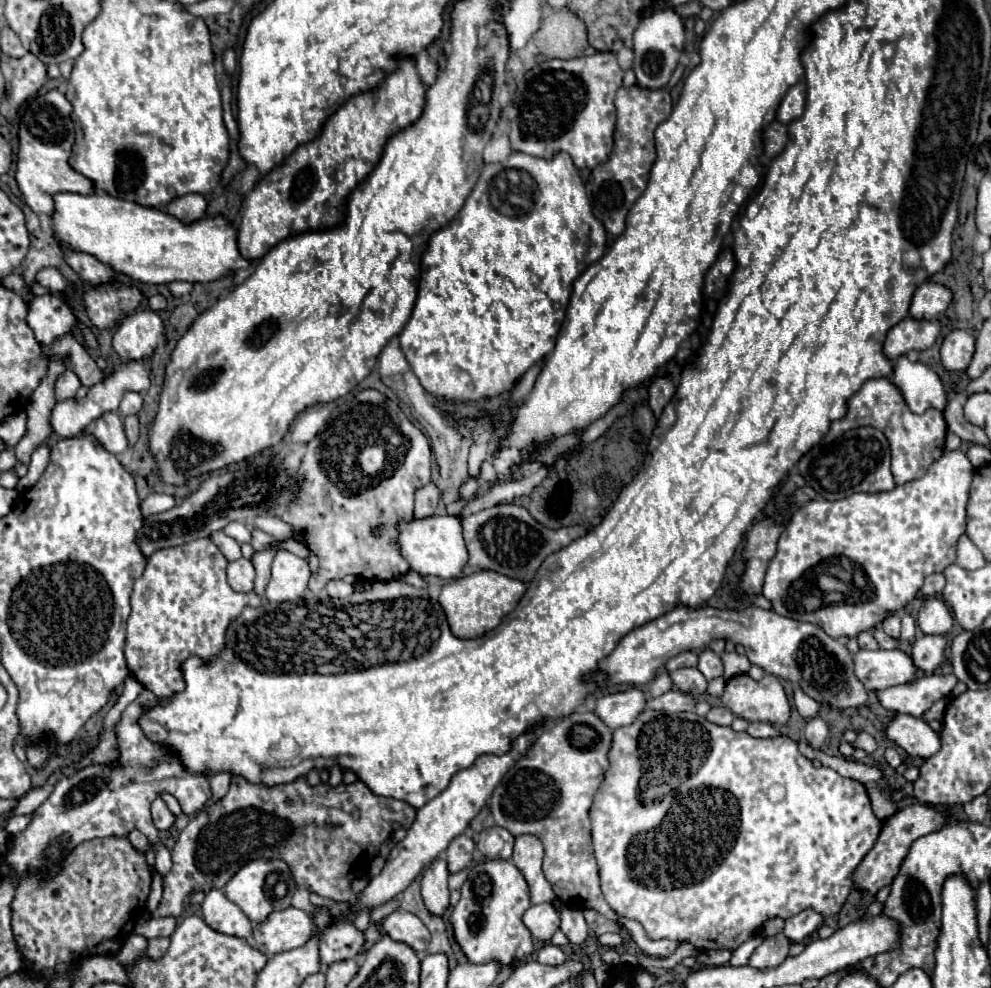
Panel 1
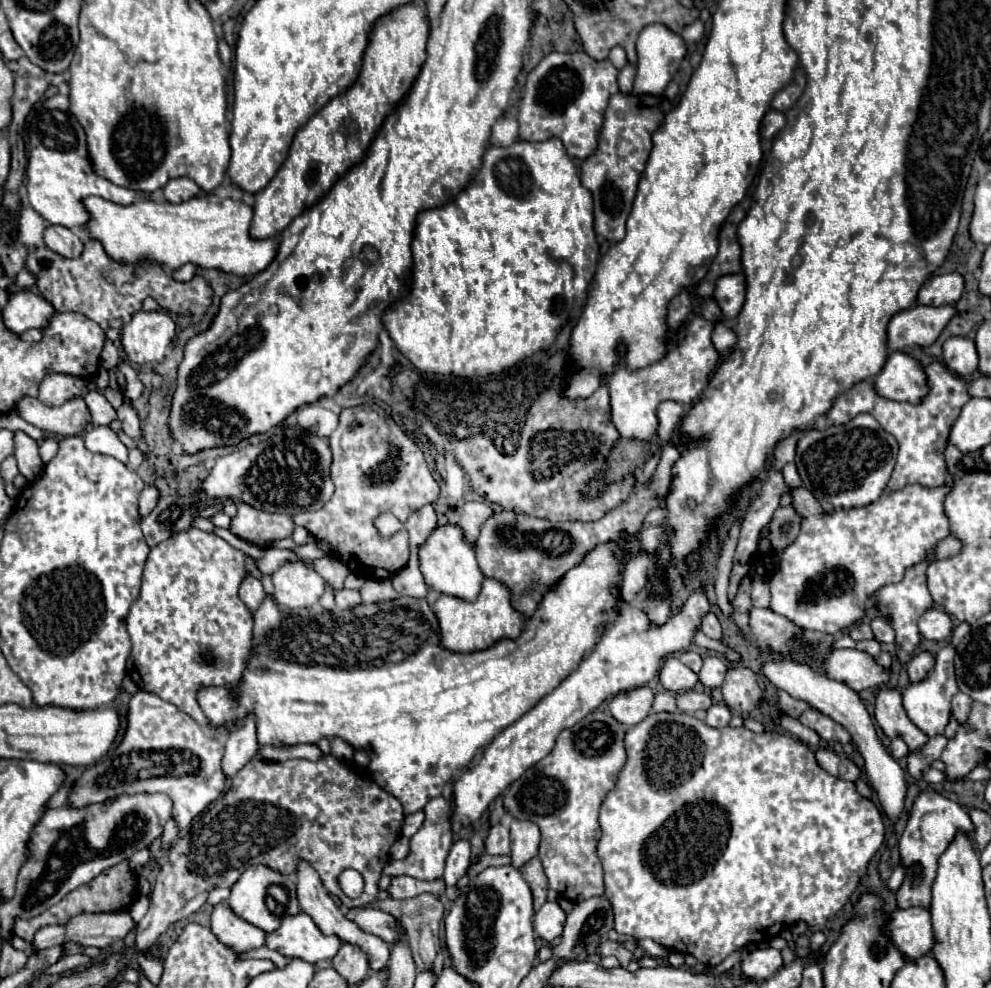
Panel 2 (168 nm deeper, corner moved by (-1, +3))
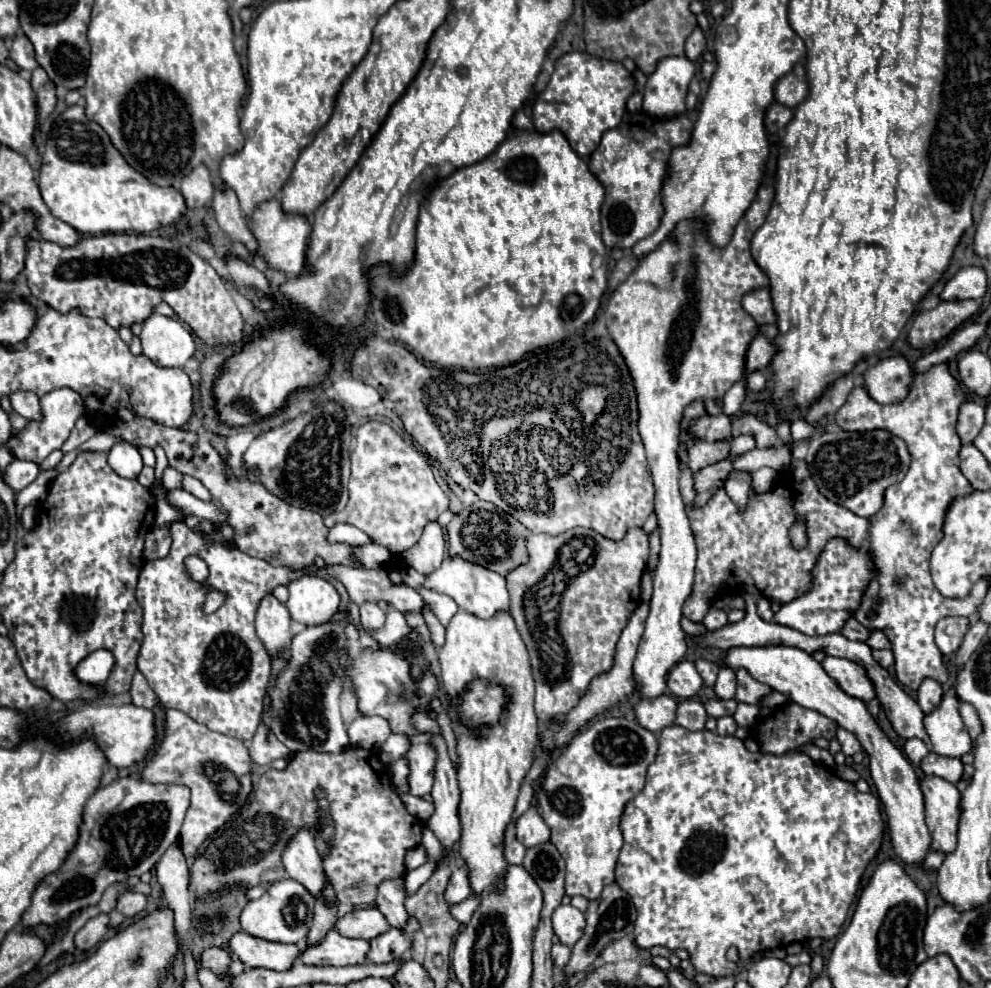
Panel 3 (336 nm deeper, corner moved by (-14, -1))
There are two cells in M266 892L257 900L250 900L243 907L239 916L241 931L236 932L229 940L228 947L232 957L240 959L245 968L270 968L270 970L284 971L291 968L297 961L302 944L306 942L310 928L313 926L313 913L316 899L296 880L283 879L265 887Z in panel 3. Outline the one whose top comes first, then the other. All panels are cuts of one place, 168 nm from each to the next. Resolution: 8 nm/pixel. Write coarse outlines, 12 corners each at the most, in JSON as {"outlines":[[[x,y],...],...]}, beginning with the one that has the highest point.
{"outlines":[[[289,878],[269,884],[239,916],[241,931],[304,944],[314,896]],[[239,931],[228,947],[245,968],[284,971],[301,946]]]}

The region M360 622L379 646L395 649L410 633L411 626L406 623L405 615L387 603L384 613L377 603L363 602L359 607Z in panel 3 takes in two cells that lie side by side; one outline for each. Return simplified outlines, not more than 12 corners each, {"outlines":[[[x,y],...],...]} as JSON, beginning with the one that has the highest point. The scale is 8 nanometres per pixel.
{"outlines":[[[377,603],[359,607],[364,630],[382,628],[385,613]],[[387,603],[384,626],[368,630],[395,649],[410,633],[405,615]]]}

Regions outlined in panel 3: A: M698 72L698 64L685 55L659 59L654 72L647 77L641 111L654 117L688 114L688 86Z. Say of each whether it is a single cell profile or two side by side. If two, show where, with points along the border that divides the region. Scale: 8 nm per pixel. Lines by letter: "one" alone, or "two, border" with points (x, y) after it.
A: one

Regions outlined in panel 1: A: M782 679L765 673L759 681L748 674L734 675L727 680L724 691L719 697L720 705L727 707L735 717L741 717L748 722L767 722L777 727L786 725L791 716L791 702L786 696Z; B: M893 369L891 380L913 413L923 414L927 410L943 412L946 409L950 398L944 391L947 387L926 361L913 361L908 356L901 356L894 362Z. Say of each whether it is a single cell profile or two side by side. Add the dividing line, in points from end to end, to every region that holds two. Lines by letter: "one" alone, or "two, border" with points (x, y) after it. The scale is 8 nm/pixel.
A: one
B: one

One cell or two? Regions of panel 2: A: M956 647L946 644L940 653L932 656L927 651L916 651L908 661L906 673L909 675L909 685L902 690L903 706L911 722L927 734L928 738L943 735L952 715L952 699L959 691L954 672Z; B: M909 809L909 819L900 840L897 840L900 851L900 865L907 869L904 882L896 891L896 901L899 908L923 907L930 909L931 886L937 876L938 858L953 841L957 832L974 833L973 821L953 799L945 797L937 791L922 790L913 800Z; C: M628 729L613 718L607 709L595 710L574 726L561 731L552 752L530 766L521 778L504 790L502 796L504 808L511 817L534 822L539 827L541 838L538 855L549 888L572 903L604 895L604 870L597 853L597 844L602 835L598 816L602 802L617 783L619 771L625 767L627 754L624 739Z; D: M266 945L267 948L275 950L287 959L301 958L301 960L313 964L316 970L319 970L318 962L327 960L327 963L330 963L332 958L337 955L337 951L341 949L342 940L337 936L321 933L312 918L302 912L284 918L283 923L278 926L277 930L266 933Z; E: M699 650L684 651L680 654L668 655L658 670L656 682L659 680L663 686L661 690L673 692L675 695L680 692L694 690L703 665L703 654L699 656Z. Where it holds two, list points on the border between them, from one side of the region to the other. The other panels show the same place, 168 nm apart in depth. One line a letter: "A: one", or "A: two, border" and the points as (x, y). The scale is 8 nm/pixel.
A: two, border (934, 656), (933, 666), (925, 676), (917, 682), (909, 683)
B: one
C: one
D: one
E: two, border (677, 654), (690, 669), (697, 673)

